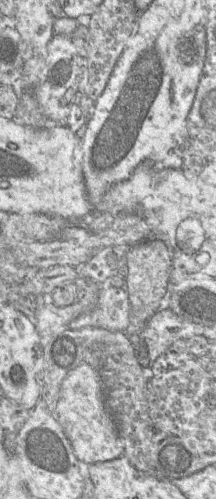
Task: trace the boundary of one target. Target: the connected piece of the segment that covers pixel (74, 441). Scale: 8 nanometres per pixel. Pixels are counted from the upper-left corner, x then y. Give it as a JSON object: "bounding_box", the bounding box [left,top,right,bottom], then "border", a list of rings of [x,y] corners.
{"bounding_box":[55,364,125,464],"border":[[[80,364],[63,380],[55,416],[79,461],[93,464],[125,455],[124,440],[107,407],[103,385],[97,372],[89,364]]]}

